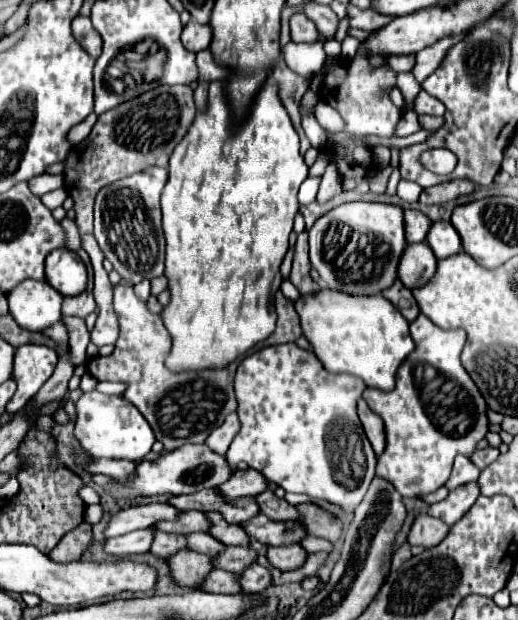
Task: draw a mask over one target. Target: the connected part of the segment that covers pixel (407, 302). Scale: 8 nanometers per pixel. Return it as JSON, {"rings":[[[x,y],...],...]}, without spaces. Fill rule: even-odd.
{"rings":[[[395,279],[395,285],[391,285],[391,289],[383,291],[383,297],[389,299],[409,323],[415,321],[415,317],[419,315],[419,307],[417,307],[411,291],[399,279]]]}

